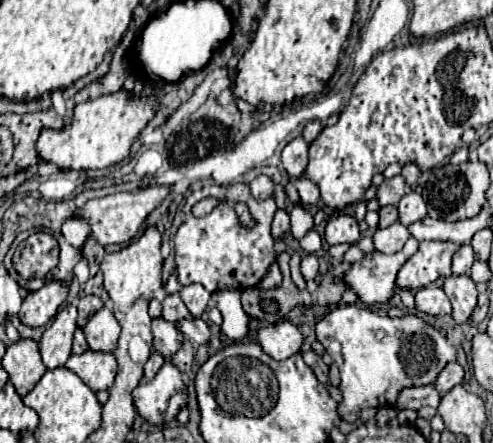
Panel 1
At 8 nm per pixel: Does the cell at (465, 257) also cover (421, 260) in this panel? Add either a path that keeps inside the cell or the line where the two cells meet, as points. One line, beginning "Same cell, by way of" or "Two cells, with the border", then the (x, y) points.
Two cells, with the border (452, 275), (452, 259), (453, 256), (456, 254), (456, 251), (460, 250), (461, 246)

